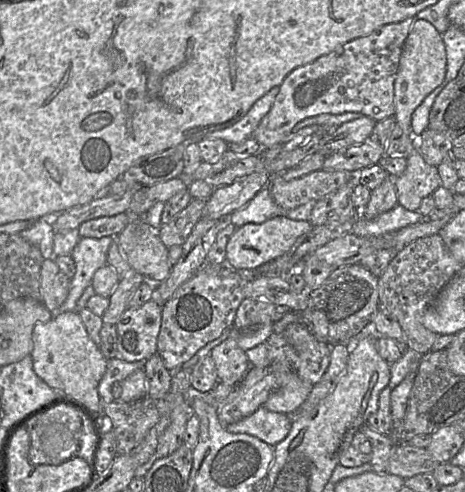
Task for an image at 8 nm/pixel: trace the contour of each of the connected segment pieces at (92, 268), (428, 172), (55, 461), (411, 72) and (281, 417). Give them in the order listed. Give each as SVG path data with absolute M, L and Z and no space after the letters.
M81 237L71 252L76 271L70 279L67 299L56 310L52 311L52 318L70 311L76 311L77 302L84 290L92 282L94 273L107 264L107 252L115 237L89 238Z
M413 148L406 158L405 171L393 178L396 195L401 206L417 211L422 199L442 185L442 179L438 168L426 163L418 148Z
M61 404L32 418L26 425L30 435L29 461L34 465L61 465L78 457L91 460L95 441L94 433L86 417L79 411Z
M416 19L405 39L394 81L395 121L405 134L412 134L412 115L423 100L444 80L446 52L442 35L427 20Z
M264 406L253 414L226 427L231 433L249 434L274 447L291 429L292 414L272 412Z

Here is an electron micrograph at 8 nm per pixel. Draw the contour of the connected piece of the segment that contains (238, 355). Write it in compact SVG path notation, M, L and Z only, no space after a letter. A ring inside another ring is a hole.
M229 336L210 353L213 358L218 381L228 385L237 385L246 375L250 363L246 352L237 344L234 337Z

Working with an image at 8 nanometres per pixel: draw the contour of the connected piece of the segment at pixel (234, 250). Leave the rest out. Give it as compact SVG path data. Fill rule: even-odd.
M285 216L271 217L263 223L246 223L236 227L226 246L226 262L234 270L256 269L259 266L283 255L296 240L310 231L309 221L293 220Z

